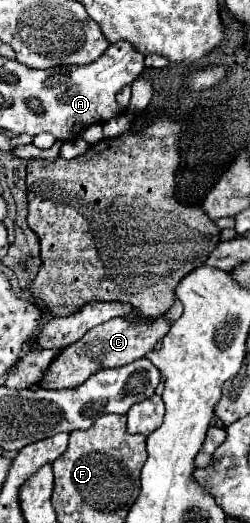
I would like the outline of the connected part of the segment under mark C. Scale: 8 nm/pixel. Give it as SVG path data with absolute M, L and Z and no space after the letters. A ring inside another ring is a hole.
M165 316L153 318L153 322L141 326L141 324L131 324L125 318L113 318L105 324L95 326L95 330L89 330L79 342L67 346L61 354L57 354L57 358L53 358L53 362L49 364L49 368L45 370L39 388L45 390L61 390L61 388L75 388L79 384L83 384L91 374L99 372L101 368L119 368L125 366L133 360L143 358L147 352L155 350L157 342L169 332L169 326L165 322Z

